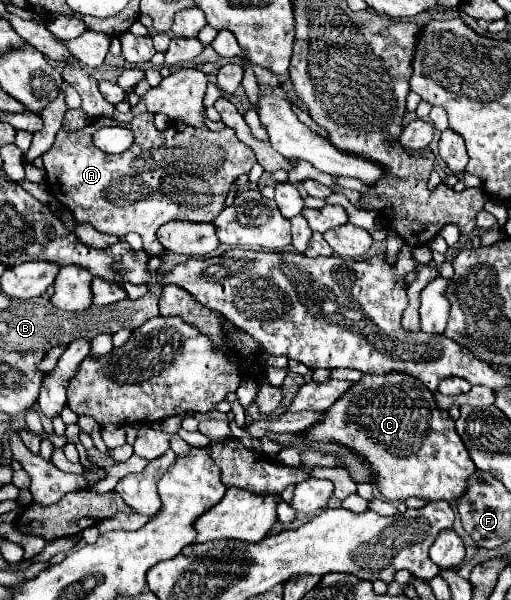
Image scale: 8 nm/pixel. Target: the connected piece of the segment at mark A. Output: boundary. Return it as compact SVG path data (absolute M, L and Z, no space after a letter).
M145 114L145 138L139 146L139 140L133 140L129 150L105 154L95 148L91 136L95 130L115 124L101 118L75 132L59 130L51 150L43 154L47 184L77 222L89 222L95 230L119 238L137 232L149 256L165 252L155 236L165 222L213 222L223 210L223 200L233 180L247 174L255 164L253 150L241 144L231 128L211 132L209 128L191 128L177 122L159 132L153 126L151 114Z

